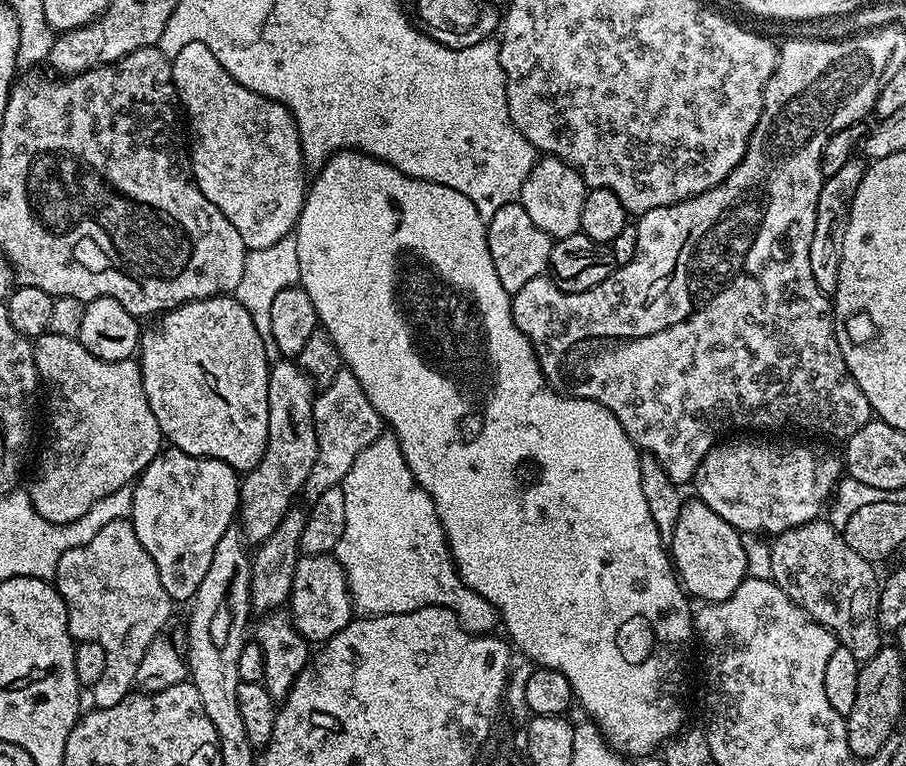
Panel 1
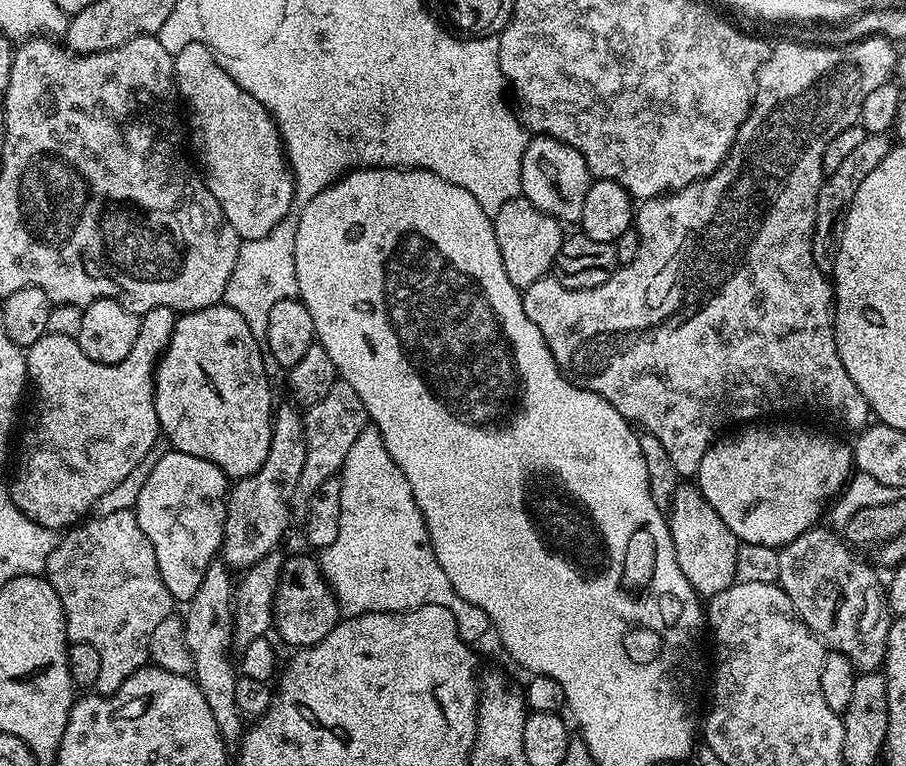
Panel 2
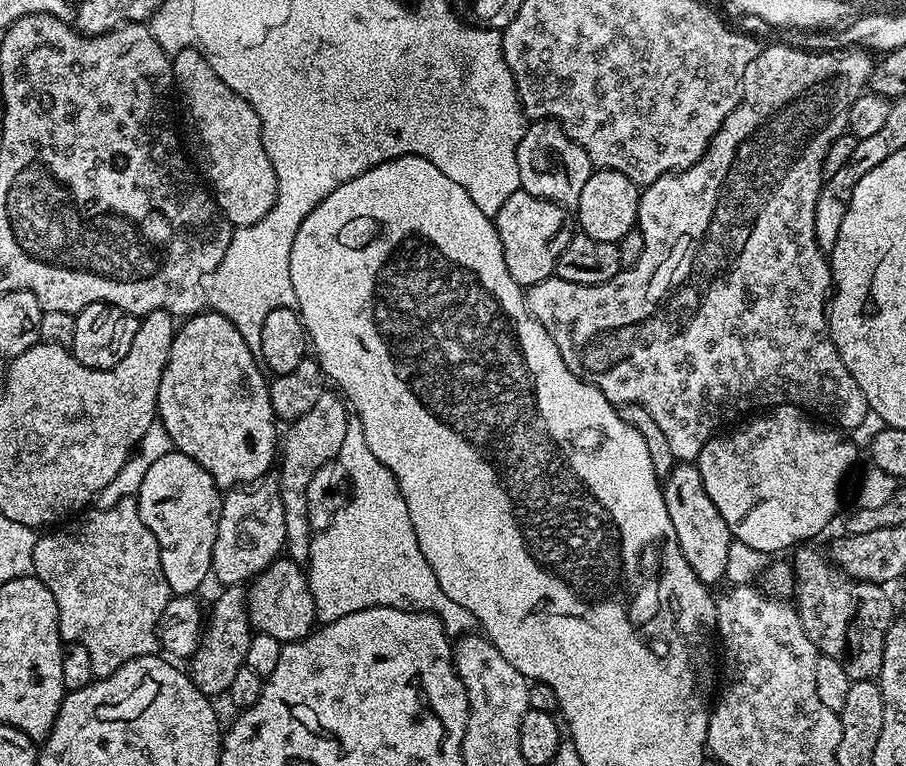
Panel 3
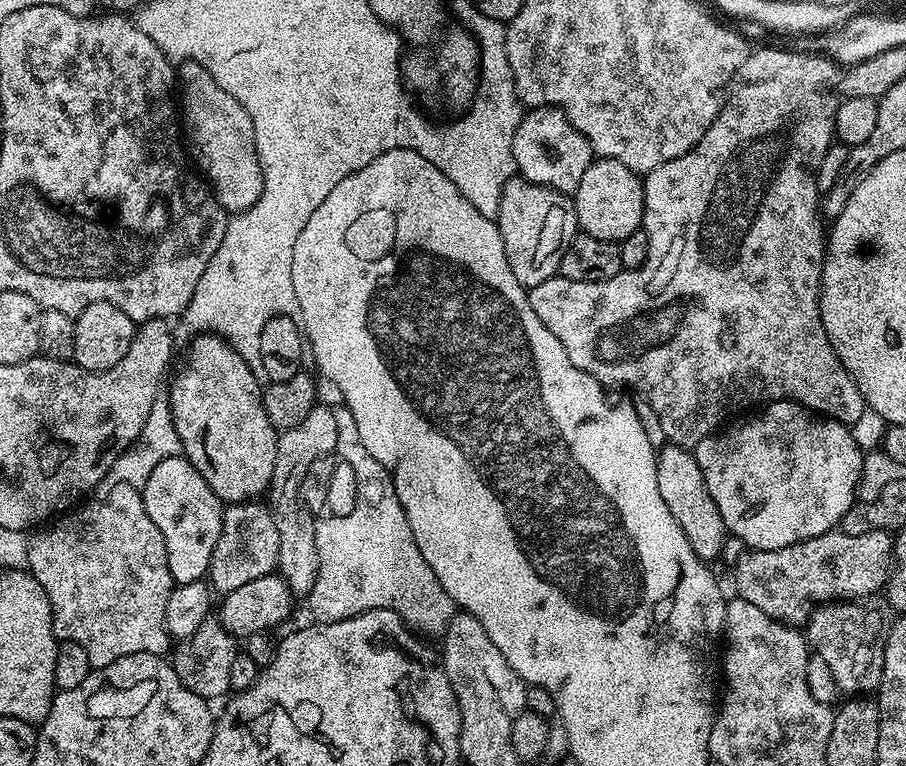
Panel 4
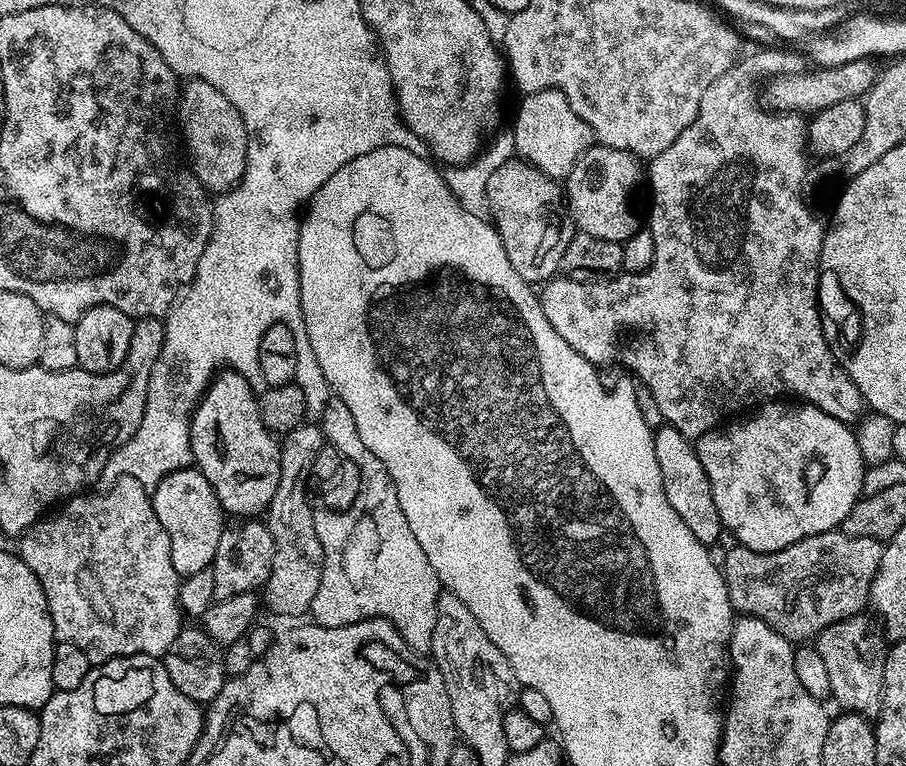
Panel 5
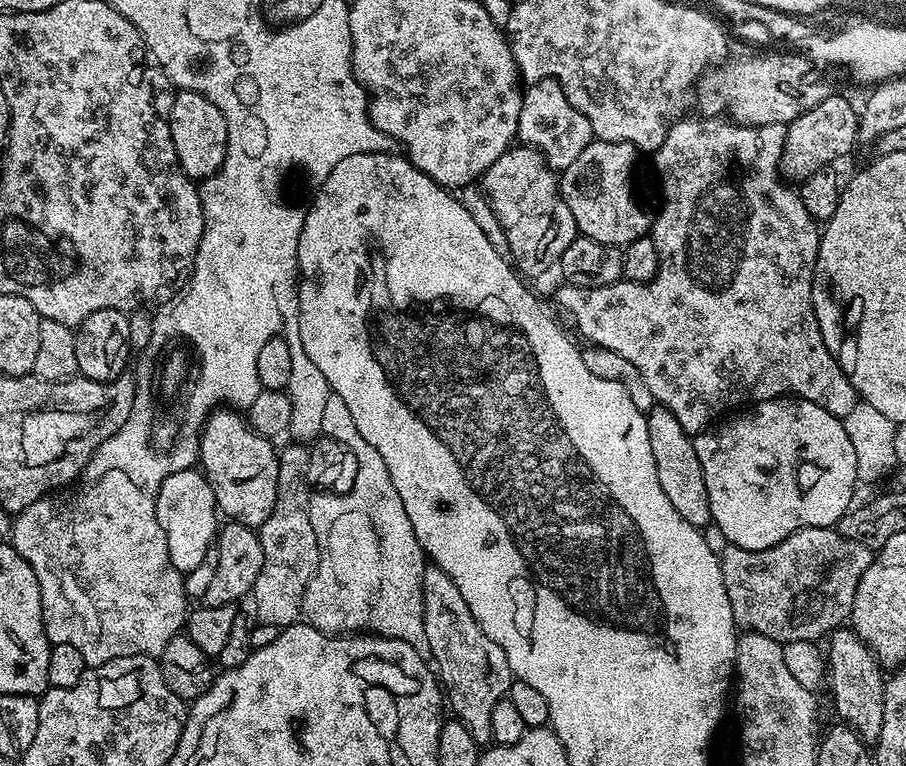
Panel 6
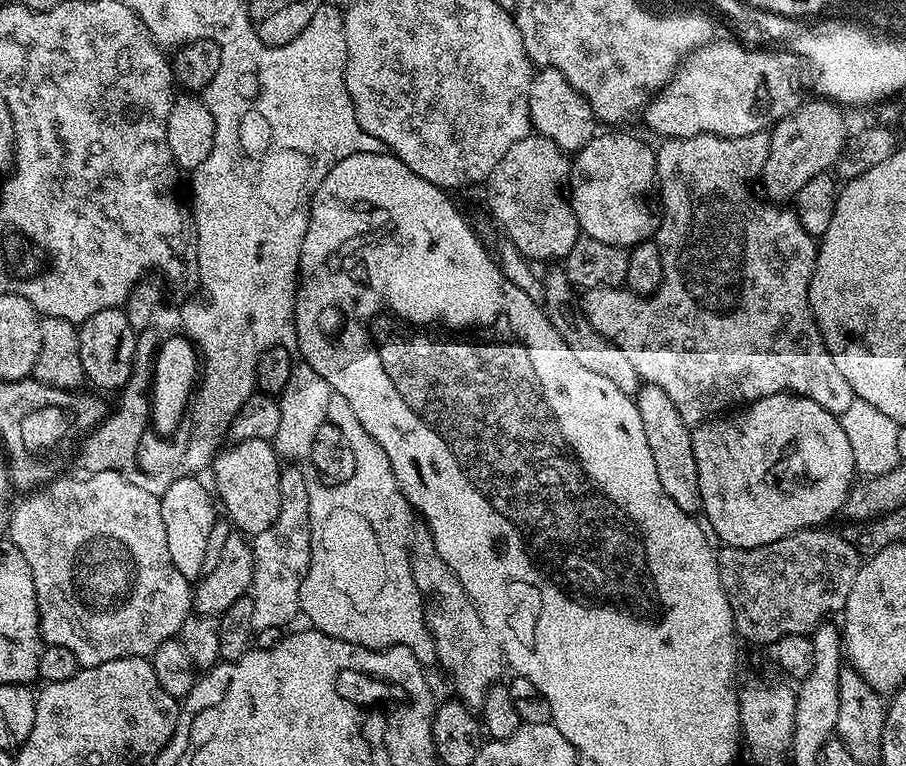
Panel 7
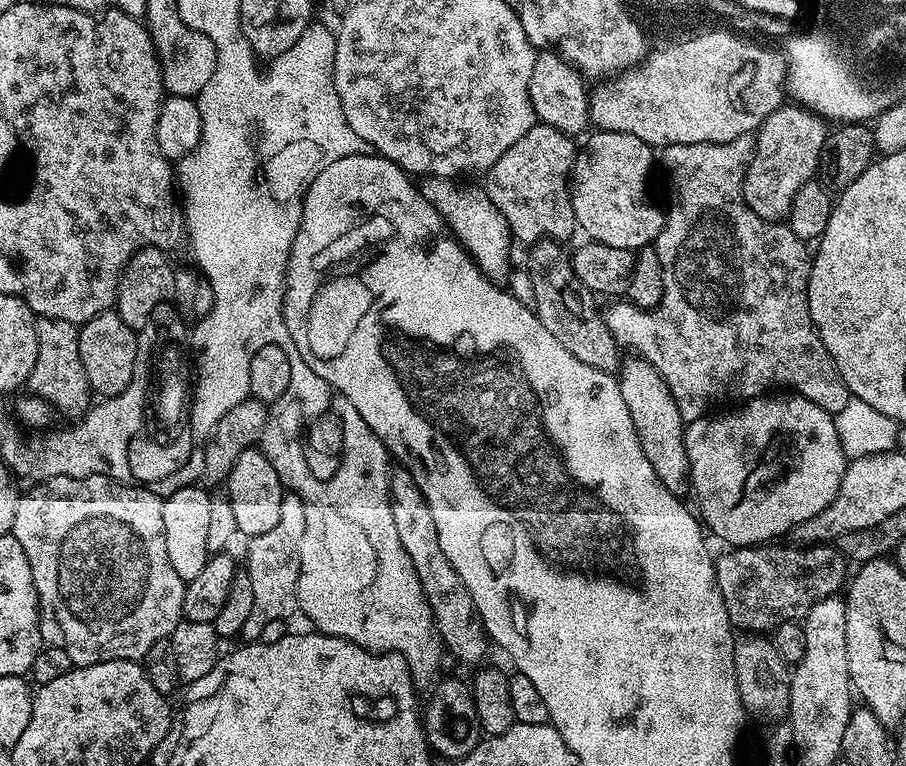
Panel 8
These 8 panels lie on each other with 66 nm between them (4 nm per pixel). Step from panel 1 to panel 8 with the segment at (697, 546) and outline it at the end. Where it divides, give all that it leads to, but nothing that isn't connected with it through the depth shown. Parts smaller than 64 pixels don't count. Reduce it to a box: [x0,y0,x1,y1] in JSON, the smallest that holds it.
[618,358,689,498]

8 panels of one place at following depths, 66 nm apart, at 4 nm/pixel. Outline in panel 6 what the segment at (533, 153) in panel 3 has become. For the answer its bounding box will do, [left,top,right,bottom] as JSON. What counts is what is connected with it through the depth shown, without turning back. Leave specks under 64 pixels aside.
[518,80,593,170]

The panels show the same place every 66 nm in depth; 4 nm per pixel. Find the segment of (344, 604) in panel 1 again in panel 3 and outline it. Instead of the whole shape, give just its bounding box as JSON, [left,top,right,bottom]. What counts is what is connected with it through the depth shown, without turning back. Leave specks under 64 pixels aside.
[246,558,318,642]

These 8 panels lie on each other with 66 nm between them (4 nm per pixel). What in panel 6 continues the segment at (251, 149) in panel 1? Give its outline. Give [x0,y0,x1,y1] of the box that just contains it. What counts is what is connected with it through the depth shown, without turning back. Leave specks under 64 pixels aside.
[170,90,228,182]

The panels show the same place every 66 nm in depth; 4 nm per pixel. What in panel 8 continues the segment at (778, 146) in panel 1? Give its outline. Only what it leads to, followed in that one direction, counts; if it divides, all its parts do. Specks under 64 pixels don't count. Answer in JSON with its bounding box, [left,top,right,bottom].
[603,136,850,421]

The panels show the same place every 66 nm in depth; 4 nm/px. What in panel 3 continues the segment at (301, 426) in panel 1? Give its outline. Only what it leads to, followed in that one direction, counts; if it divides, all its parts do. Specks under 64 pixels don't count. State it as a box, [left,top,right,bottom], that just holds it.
[211,474,286,586]

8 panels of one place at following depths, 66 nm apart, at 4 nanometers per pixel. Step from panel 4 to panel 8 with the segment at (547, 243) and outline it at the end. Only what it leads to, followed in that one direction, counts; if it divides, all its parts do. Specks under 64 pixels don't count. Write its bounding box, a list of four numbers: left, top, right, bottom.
[482,123,578,246]

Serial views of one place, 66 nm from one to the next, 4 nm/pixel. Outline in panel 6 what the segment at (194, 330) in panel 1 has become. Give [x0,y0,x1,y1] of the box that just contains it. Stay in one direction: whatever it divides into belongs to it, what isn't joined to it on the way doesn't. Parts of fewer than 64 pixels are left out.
[198,410,280,530]

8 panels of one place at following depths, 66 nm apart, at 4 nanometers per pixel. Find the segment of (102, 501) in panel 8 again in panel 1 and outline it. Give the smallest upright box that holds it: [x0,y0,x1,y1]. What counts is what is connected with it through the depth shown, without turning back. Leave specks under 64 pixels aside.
[54,519,174,708]

